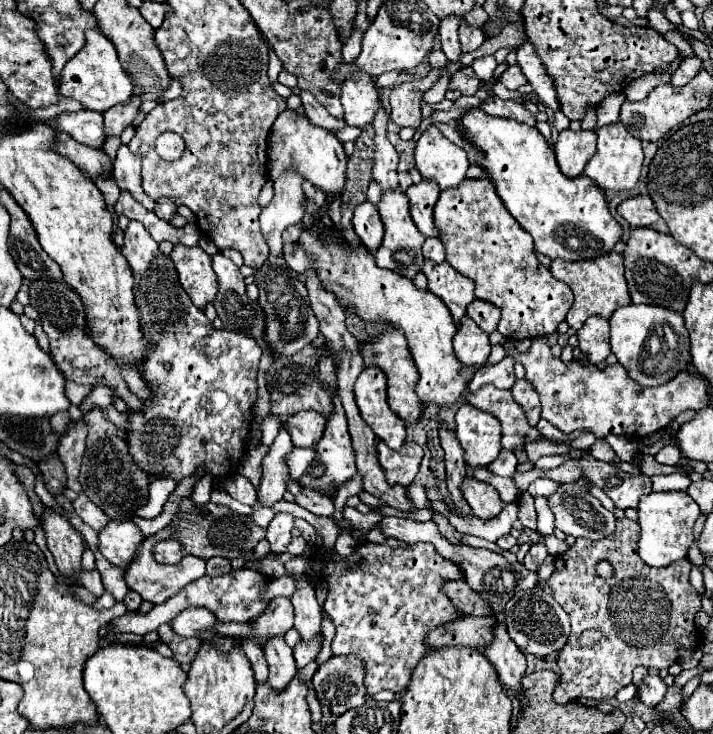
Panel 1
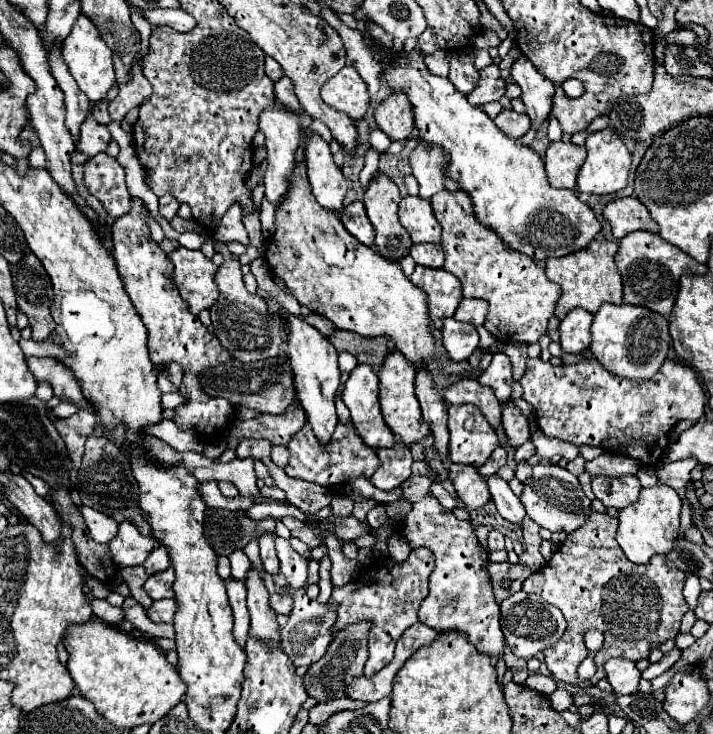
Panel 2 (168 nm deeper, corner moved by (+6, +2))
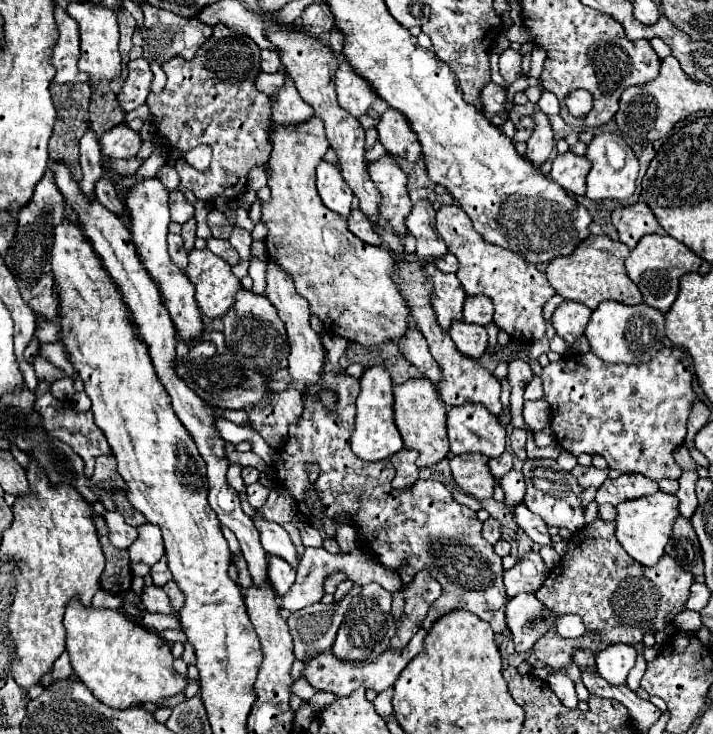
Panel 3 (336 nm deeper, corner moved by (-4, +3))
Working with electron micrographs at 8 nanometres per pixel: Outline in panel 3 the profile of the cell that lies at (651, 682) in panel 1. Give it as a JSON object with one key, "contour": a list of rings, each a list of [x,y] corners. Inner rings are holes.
{"contour":[[[611,645],[595,655],[599,675],[611,685],[627,685],[627,675],[635,667],[637,651],[631,645]]]}

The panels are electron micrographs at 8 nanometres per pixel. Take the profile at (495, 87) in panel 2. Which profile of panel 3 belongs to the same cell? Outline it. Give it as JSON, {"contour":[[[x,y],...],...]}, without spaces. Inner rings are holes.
{"contour":[[[513,49],[503,51],[499,57],[499,73],[507,85],[515,83],[515,79],[521,77],[521,55]]]}

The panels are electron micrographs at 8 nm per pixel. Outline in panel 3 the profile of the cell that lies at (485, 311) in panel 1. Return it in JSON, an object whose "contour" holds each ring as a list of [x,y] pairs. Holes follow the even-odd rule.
{"contour":[[[469,295],[463,305],[463,321],[489,325],[493,321],[493,301],[485,295]]]}

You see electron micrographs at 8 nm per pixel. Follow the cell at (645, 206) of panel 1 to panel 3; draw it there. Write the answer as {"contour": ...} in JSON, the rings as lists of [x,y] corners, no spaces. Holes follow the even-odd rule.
{"contour":[[[635,203],[629,207],[615,209],[611,219],[615,229],[619,231],[619,241],[623,241],[629,249],[633,249],[643,235],[649,233],[665,235],[665,229],[659,225],[657,217],[645,203]]]}

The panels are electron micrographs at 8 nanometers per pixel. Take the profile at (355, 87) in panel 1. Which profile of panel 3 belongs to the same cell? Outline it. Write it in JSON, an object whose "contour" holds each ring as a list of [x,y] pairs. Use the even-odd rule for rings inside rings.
{"contour":[[[343,61],[335,73],[335,91],[339,105],[355,117],[365,115],[371,103],[377,99],[371,85],[359,77],[347,61]]]}

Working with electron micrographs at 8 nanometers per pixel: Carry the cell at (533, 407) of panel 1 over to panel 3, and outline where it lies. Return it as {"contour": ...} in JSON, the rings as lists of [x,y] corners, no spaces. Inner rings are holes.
{"contour":[[[513,429],[513,433],[511,433],[511,449],[513,449],[513,453],[519,457],[519,459],[527,459],[527,455],[525,455],[525,443],[527,443],[527,431],[525,429]]]}

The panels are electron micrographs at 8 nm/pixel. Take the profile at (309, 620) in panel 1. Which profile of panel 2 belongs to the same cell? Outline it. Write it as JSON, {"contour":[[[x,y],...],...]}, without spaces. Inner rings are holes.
{"contour":[[[275,536],[275,550],[281,562],[281,574],[287,578],[293,590],[303,588],[307,580],[307,560],[303,560],[289,544],[289,540]]]}

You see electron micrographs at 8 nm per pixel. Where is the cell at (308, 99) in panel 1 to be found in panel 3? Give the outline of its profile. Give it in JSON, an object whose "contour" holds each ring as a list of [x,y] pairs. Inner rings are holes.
{"contour":[[[283,71],[273,73],[273,75],[261,73],[261,75],[257,77],[255,85],[257,85],[259,91],[263,91],[263,93],[267,93],[267,95],[275,95],[275,93],[285,85],[285,73],[283,73]]]}

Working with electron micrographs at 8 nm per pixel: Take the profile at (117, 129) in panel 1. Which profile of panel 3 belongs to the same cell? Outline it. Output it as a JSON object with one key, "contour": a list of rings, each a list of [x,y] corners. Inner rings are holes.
{"contour":[[[131,59],[129,61],[129,77],[121,89],[121,93],[117,95],[117,101],[121,105],[123,111],[133,111],[139,105],[145,105],[145,99],[151,91],[151,81],[153,81],[153,73],[149,69],[147,59]]]}

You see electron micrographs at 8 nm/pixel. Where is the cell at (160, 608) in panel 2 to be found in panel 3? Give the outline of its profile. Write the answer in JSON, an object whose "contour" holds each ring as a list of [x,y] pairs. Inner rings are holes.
{"contour":[[[145,587],[143,589],[143,597],[141,597],[143,607],[149,613],[163,613],[163,615],[175,615],[175,609],[171,609],[169,597],[165,595],[165,591],[161,587]]]}

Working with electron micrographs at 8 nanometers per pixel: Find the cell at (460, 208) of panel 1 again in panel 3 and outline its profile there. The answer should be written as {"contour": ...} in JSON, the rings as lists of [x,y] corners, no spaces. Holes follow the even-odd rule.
{"contour":[[[459,203],[441,205],[441,209],[437,211],[437,231],[447,243],[447,249],[459,259],[457,277],[465,293],[487,295],[495,305],[495,325],[503,329],[511,339],[525,345],[539,341],[547,329],[543,305],[555,295],[555,289],[551,289],[547,275],[517,253],[487,243],[473,229],[471,219],[467,217],[467,213],[463,213]]]}

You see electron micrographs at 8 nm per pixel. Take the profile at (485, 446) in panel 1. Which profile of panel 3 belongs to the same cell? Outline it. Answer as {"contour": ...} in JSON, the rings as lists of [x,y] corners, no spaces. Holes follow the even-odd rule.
{"contour":[[[479,403],[453,407],[447,413],[447,435],[453,455],[481,453],[493,459],[505,451],[507,443],[505,427]]]}

